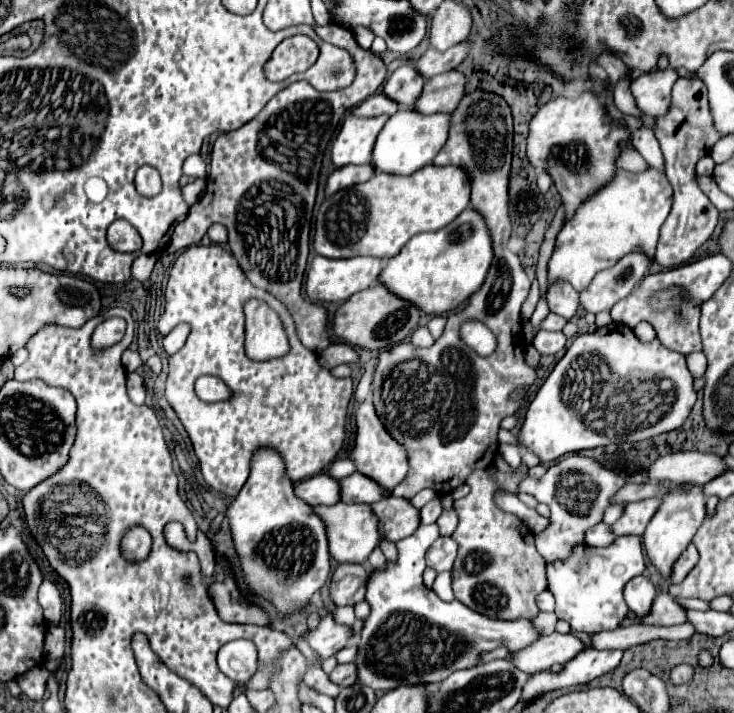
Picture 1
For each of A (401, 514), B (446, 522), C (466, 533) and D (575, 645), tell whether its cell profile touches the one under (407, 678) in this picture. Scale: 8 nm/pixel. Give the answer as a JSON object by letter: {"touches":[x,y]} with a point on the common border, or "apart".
{"A":{"touches":[409,535]},"B":{"touches":[438,528]},"C":{"touches":[488,615]},"D":{"touches":[524,646]}}

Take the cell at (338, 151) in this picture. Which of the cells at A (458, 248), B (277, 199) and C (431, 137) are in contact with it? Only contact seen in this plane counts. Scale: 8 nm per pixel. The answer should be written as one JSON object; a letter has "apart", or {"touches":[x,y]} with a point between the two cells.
{"A":"apart","B":{"touches":[337,131]},"C":{"touches":[375,140]}}

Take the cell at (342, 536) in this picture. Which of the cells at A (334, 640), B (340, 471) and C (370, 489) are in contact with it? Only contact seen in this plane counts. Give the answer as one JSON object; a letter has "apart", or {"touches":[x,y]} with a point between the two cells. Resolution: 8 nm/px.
{"A":"apart","B":"apart","C":{"touches":[354,502]}}

